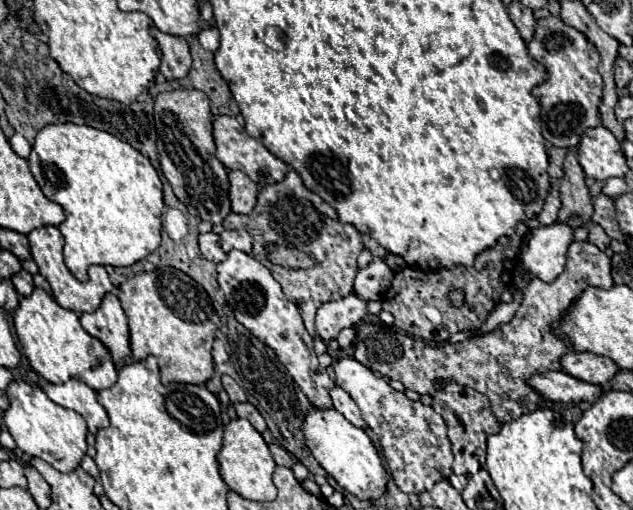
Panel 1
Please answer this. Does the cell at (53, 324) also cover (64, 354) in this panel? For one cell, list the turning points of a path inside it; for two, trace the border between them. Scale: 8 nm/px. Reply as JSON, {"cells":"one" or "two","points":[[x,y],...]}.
{"cells":"one","points":[[58,340]]}

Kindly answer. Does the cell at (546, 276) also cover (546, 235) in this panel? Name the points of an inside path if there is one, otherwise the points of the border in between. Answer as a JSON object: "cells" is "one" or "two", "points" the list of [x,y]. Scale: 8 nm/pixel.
{"cells":"one","points":[[553,242]]}

